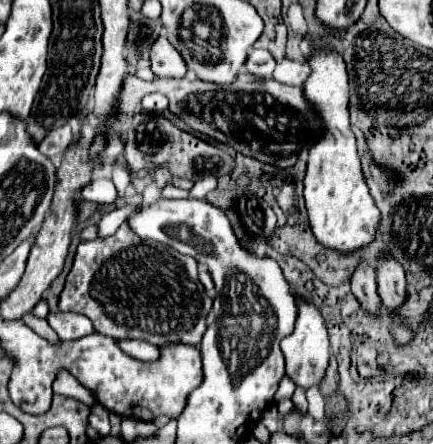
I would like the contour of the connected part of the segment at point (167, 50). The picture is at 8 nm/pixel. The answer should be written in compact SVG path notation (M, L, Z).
M160 35L158 41L152 45L152 71L158 77L184 77L186 75L186 63L180 57L180 53L168 43L166 35Z

